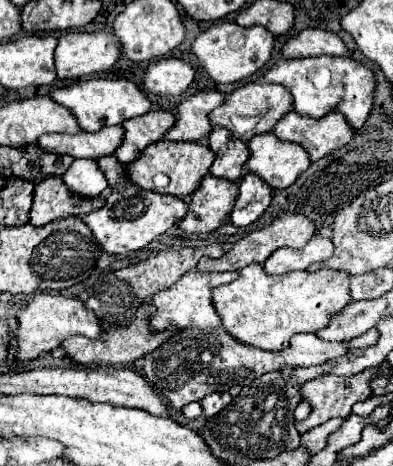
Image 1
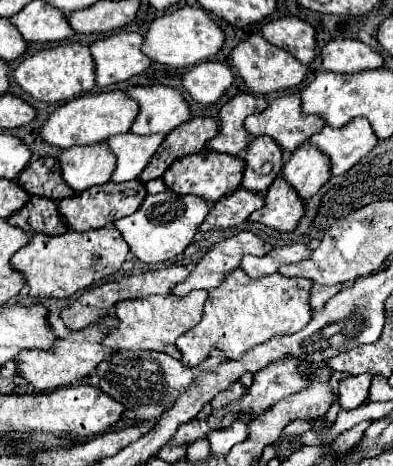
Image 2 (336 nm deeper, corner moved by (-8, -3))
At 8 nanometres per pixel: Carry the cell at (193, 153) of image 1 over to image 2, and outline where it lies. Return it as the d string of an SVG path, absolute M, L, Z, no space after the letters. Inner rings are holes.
M200 151L196 155L188 155L184 159L178 159L166 173L164 173L164 183L170 191L182 193L182 195L200 195L202 199L212 199L214 203L230 193L234 193L240 187L242 181L242 171L244 171L244 159L232 157L226 153L214 153L214 151Z

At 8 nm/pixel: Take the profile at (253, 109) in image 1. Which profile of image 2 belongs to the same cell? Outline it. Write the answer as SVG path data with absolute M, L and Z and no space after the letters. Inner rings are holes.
M280 95L260 115L250 115L244 123L250 135L272 137L286 153L294 153L314 133L322 131L326 121L320 115L302 113L300 95Z

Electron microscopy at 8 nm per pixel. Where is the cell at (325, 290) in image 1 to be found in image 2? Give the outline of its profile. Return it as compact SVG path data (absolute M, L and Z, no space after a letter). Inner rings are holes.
M240 269L230 271L216 289L208 291L202 321L176 339L176 347L182 353L182 363L198 365L202 359L206 359L210 349L222 351L226 359L238 359L240 355L244 355L244 351L272 339L274 335L288 335L288 333L296 333L300 329L304 329L304 323L308 323L308 319L312 315L312 309L308 307L308 289L310 287L312 287L312 281L308 281L308 279L288 279L280 273L260 277L260 279L250 279Z

